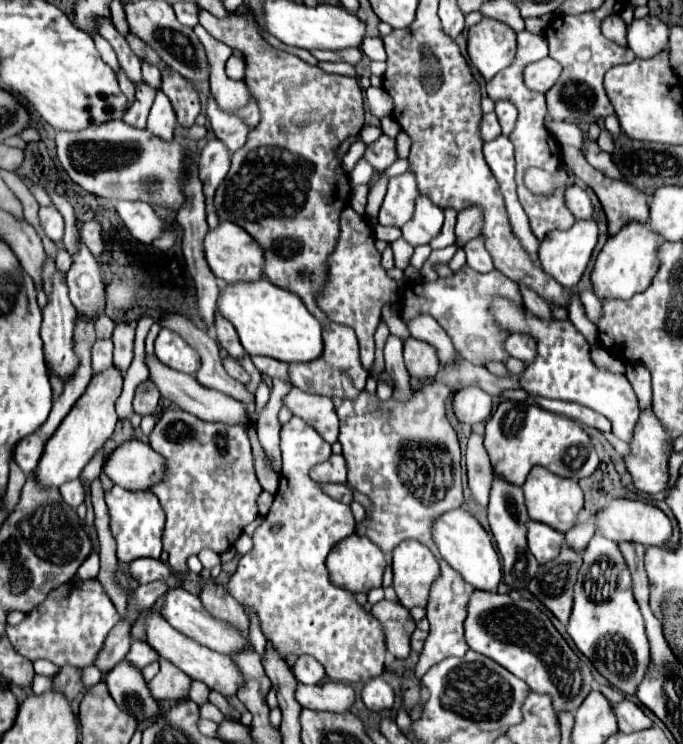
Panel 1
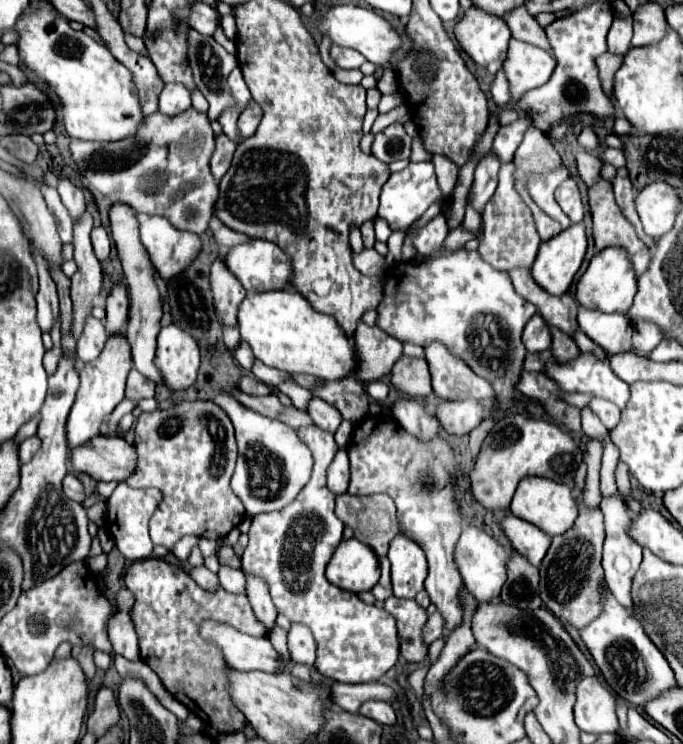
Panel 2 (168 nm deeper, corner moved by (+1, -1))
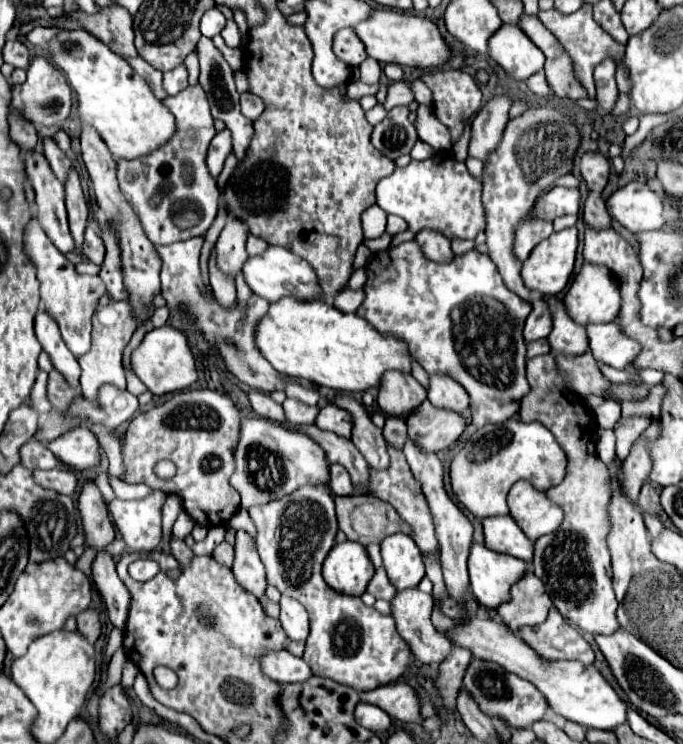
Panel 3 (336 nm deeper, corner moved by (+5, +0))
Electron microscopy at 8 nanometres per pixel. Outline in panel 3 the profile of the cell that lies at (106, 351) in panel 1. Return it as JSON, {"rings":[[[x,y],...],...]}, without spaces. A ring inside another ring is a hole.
{"rings":[[[32,218],[30,224],[26,226],[24,244],[26,244],[26,254],[36,264],[36,272],[40,280],[40,306],[58,324],[62,340],[68,346],[68,350],[76,358],[80,358],[90,350],[90,332],[92,332],[90,318],[98,306],[100,296],[106,294],[106,286],[100,276],[88,276],[76,272],[76,266],[68,262],[68,258],[62,252],[58,252],[58,248],[54,248],[54,244],[42,232],[36,218]]]}

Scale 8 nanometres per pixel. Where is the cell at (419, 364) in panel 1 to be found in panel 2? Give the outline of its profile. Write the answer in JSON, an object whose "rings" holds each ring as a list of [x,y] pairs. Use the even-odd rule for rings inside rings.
{"rings":[[[402,355],[396,365],[392,367],[390,373],[390,381],[394,385],[394,389],[402,389],[402,393],[410,395],[410,397],[428,397],[432,393],[432,385],[430,385],[430,371],[428,371],[428,363],[424,361],[424,357],[408,357]]]}

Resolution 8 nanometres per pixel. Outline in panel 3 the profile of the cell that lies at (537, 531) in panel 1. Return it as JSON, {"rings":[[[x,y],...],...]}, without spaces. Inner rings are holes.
{"rings":[[[512,516],[484,518],[482,526],[484,526],[484,546],[486,548],[494,552],[510,554],[520,560],[528,560],[528,562],[532,560],[534,542],[526,538],[526,534],[518,528]]]}

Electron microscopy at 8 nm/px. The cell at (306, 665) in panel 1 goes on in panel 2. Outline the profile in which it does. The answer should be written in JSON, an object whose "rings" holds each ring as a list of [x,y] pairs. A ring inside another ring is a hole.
{"rings":[[[292,623],[292,629],[288,633],[288,649],[290,649],[294,663],[314,667],[316,645],[314,645],[314,637],[312,637],[310,629],[306,629],[304,625]]]}

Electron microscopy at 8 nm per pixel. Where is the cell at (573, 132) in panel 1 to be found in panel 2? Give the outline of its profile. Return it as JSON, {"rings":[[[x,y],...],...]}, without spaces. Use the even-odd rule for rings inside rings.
{"rings":[[[580,151],[580,153],[576,155],[576,163],[578,163],[578,173],[580,173],[582,181],[584,181],[588,187],[594,185],[594,177],[600,175],[600,167],[602,167],[600,159],[596,159],[596,155],[592,155],[592,153]]]}

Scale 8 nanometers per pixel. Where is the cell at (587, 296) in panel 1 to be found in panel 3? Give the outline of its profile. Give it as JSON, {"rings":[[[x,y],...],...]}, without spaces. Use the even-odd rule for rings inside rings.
{"rings":[[[616,322],[610,324],[590,324],[586,326],[590,338],[590,350],[594,358],[602,364],[624,370],[632,364],[634,356],[640,352],[640,344],[624,336]]]}

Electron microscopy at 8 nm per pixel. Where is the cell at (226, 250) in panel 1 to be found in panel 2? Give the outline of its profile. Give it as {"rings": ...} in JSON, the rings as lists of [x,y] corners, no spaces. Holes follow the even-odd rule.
{"rings":[[[248,239],[240,245],[234,245],[222,255],[222,261],[234,273],[234,277],[242,283],[246,291],[284,289],[290,279],[290,257],[286,257],[286,253],[278,249],[278,245],[266,239]]]}

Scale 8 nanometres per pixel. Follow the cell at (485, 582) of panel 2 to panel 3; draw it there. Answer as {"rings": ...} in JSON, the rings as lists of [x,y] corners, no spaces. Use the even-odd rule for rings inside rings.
{"rings":[[[472,544],[468,558],[470,592],[484,608],[498,608],[510,600],[510,588],[528,572],[526,560],[486,550],[482,544]]]}

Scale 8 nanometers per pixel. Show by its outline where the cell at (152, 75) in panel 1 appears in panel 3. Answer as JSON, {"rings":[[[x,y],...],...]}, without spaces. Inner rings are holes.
{"rings":[[[108,6],[98,16],[80,16],[82,28],[98,36],[114,54],[122,58],[138,56],[134,48],[132,16],[120,6]]]}

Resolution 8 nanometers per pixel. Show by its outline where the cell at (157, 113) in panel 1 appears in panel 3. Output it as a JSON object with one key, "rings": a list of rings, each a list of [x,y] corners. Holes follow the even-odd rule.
{"rings":[[[178,64],[174,70],[164,72],[164,88],[170,96],[182,92],[188,86],[188,70],[184,64]]]}

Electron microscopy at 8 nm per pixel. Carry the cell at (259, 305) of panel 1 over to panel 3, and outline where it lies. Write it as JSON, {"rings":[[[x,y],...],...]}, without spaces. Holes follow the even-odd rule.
{"rings":[[[284,298],[276,304],[270,306],[270,312],[260,320],[258,332],[256,332],[256,344],[262,356],[282,374],[296,376],[296,378],[306,378],[318,386],[328,386],[340,392],[366,392],[372,390],[380,384],[380,378],[388,370],[398,370],[410,374],[412,370],[412,356],[408,352],[408,346],[404,340],[390,336],[390,334],[380,334],[376,328],[356,316],[356,314],[344,314],[338,308],[314,300],[314,302],[294,302],[294,298]]]}

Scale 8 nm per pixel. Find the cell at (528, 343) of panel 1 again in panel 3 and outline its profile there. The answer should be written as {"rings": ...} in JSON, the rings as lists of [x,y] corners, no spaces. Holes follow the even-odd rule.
{"rings":[[[534,298],[532,300],[532,312],[530,312],[526,326],[524,326],[524,338],[526,338],[526,342],[546,338],[550,334],[550,330],[552,330],[550,306],[544,298]]]}

